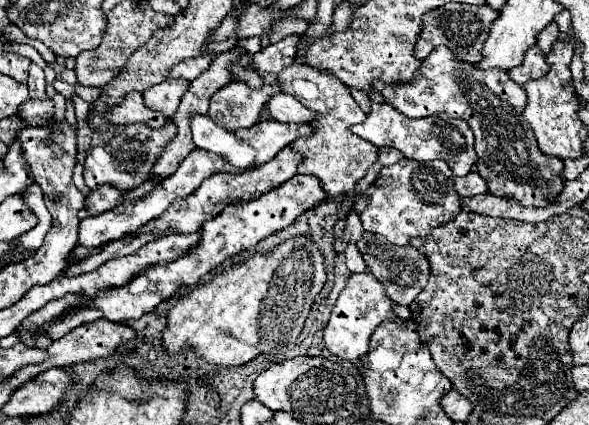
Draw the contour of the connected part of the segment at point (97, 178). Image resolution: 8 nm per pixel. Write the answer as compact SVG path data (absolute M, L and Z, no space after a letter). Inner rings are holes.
M168 121L160 129L150 129L146 125L112 125L112 127L100 127L94 129L92 137L92 147L86 155L86 165L84 165L84 181L90 191L110 185L118 191L132 191L140 187L144 181L150 179L152 167L158 161L160 153L164 153L166 145L176 137L178 131L174 131L174 123ZM102 131L112 131L112 139L108 143L102 141Z

